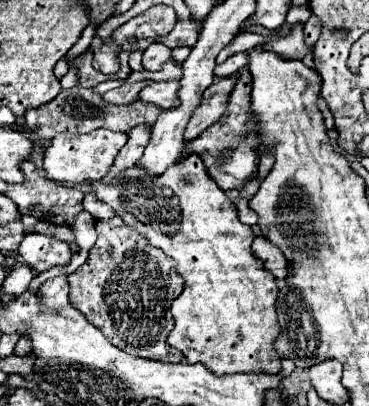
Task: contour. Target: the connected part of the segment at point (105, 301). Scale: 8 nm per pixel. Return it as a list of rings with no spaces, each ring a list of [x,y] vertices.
[[[120,217],[96,221],[96,231],[98,241],[90,249],[86,265],[68,275],[70,305],[80,309],[82,315],[122,351],[164,363],[180,363],[180,351],[166,341],[174,329],[170,303],[184,287],[172,259],[160,249],[150,247],[148,241],[126,227]]]

